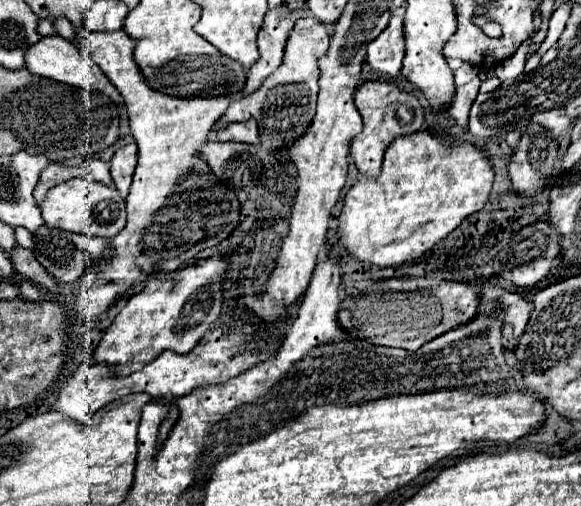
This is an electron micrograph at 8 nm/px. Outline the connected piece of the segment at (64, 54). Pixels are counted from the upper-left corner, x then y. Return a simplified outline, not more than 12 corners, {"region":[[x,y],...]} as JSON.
{"region":[[61,36],[25,52],[31,74],[99,90],[121,94],[85,50]]}

